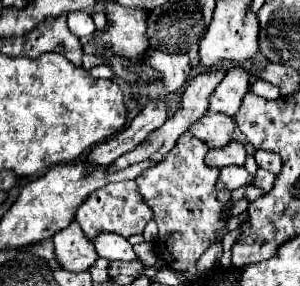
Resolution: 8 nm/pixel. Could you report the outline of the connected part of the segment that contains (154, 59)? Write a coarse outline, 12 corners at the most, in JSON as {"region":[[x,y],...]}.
{"region":[[153,50],[145,62],[161,74],[165,92],[187,82],[187,54]]}

